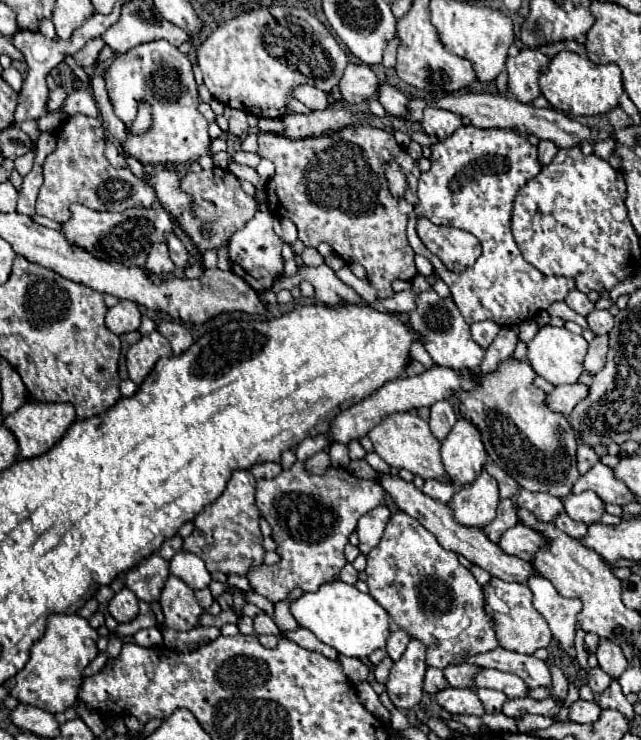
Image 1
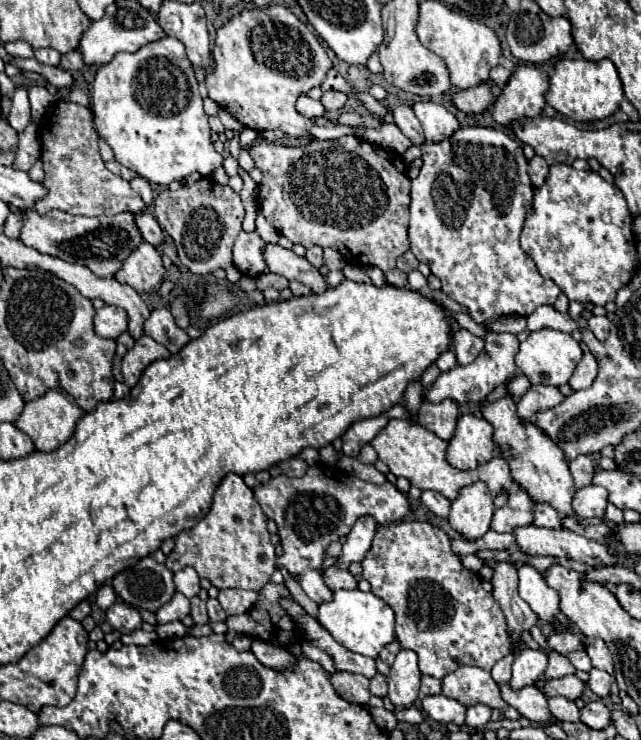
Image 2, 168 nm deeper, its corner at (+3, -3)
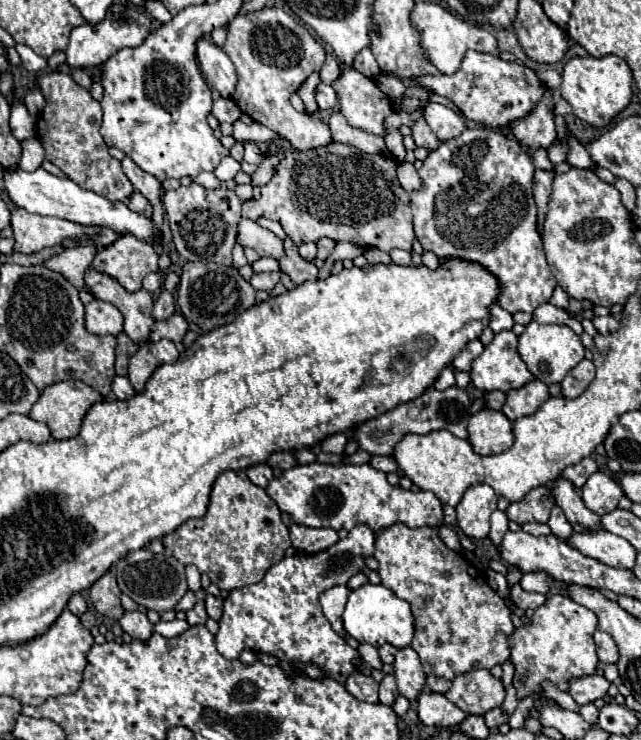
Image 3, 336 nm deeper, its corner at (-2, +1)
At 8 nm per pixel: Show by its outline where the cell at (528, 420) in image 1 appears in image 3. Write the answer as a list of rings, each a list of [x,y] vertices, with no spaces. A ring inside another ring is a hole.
[[[558,478],[556,486],[552,488],[552,494],[556,504],[564,510],[570,524],[580,524],[588,532],[600,530],[600,516],[584,506],[580,488],[576,488],[572,482],[566,482],[564,478]]]

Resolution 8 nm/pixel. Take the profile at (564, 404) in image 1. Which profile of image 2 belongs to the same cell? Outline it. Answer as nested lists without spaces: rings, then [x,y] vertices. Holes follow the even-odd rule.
[[[531,386],[527,390],[527,394],[519,400],[517,404],[517,414],[519,418],[531,420],[537,412],[545,412],[551,410],[555,406],[559,406],[565,400],[565,396],[559,392],[557,386]]]

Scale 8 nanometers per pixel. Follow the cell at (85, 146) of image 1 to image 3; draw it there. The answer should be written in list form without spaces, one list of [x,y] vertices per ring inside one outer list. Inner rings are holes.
[[[58,70],[42,74],[38,78],[38,88],[46,98],[42,116],[36,122],[38,140],[46,150],[46,160],[50,160],[54,166],[66,172],[70,180],[78,182],[78,186],[86,190],[94,190],[110,200],[128,200],[134,186],[130,186],[130,180],[122,172],[120,160],[110,156],[108,146],[98,132],[102,124],[100,102],[96,102],[86,88],[78,86],[70,74]]]

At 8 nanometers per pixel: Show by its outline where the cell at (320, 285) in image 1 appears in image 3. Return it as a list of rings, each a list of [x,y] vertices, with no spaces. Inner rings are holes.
[[[242,218],[238,222],[238,244],[244,248],[248,246],[256,250],[260,256],[280,258],[284,254],[282,240],[276,238],[270,230],[258,226],[254,220],[248,220],[248,218]]]

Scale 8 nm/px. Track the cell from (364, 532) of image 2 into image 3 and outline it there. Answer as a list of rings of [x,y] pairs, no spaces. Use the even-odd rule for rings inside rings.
[[[358,524],[334,546],[316,554],[286,556],[266,570],[262,582],[230,590],[224,600],[224,614],[218,622],[218,652],[228,660],[236,660],[242,650],[270,654],[288,676],[306,676],[302,670],[294,668],[294,664],[314,664],[322,668],[324,678],[332,678],[340,684],[352,674],[370,676],[372,666],[368,662],[362,660],[360,668],[354,666],[354,660],[360,658],[358,650],[334,634],[330,622],[326,622],[322,614],[318,598],[332,586],[348,584],[348,580],[366,566],[364,560],[372,554],[374,534],[366,524]]]

